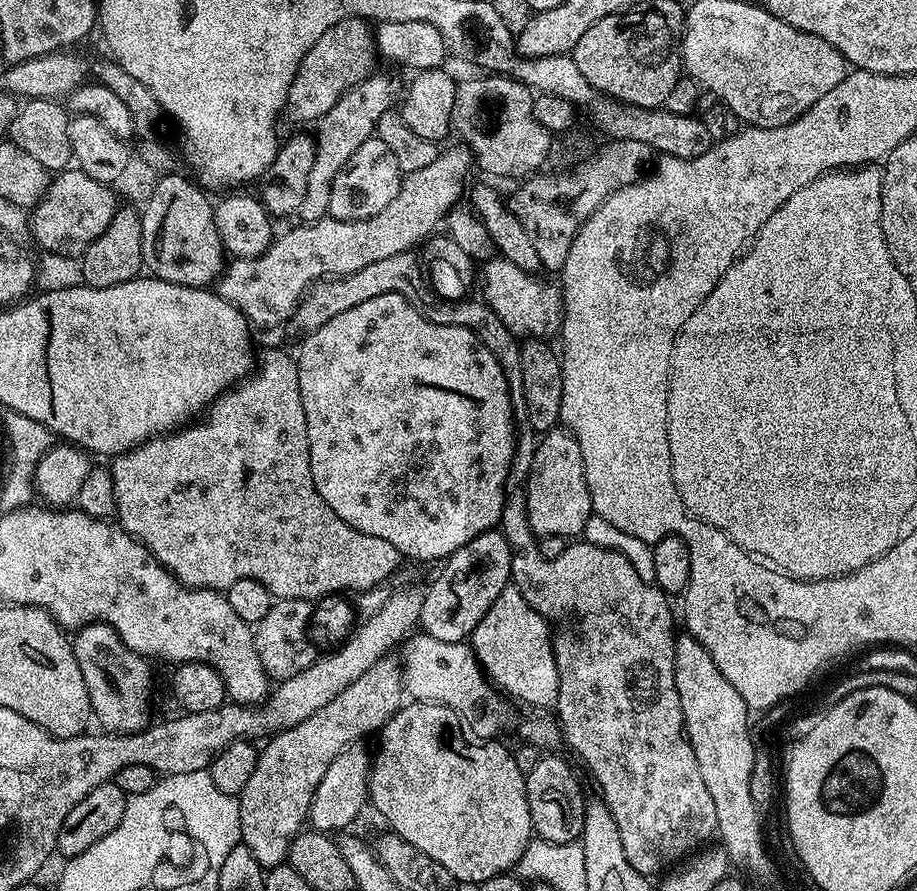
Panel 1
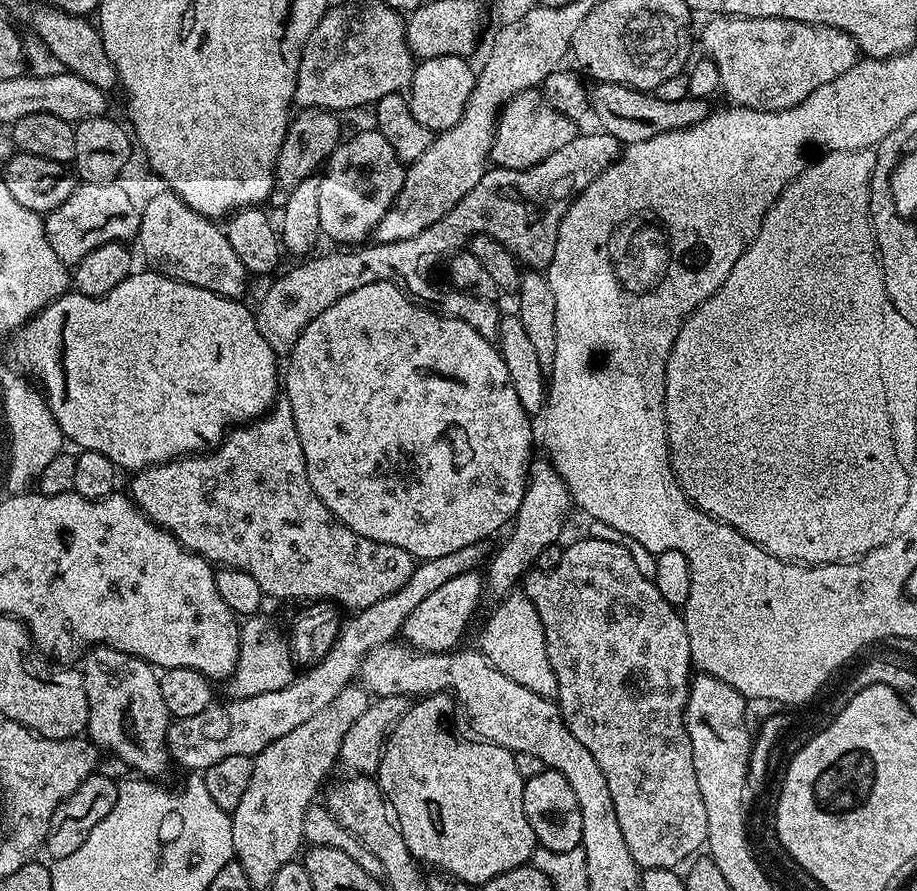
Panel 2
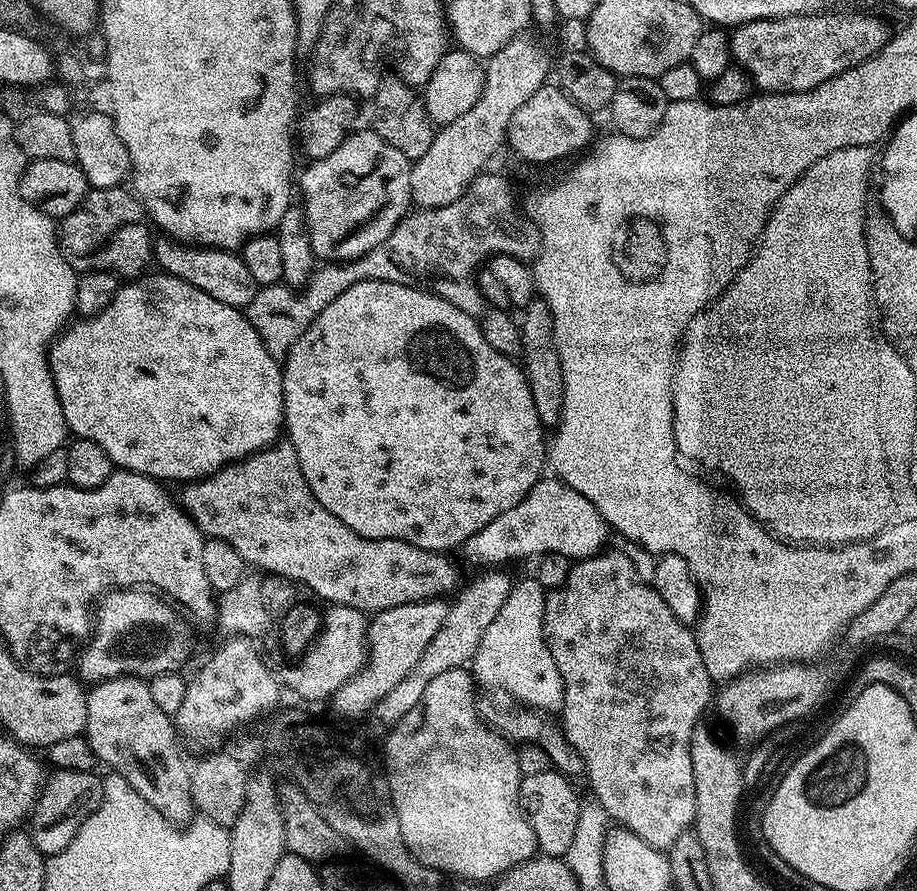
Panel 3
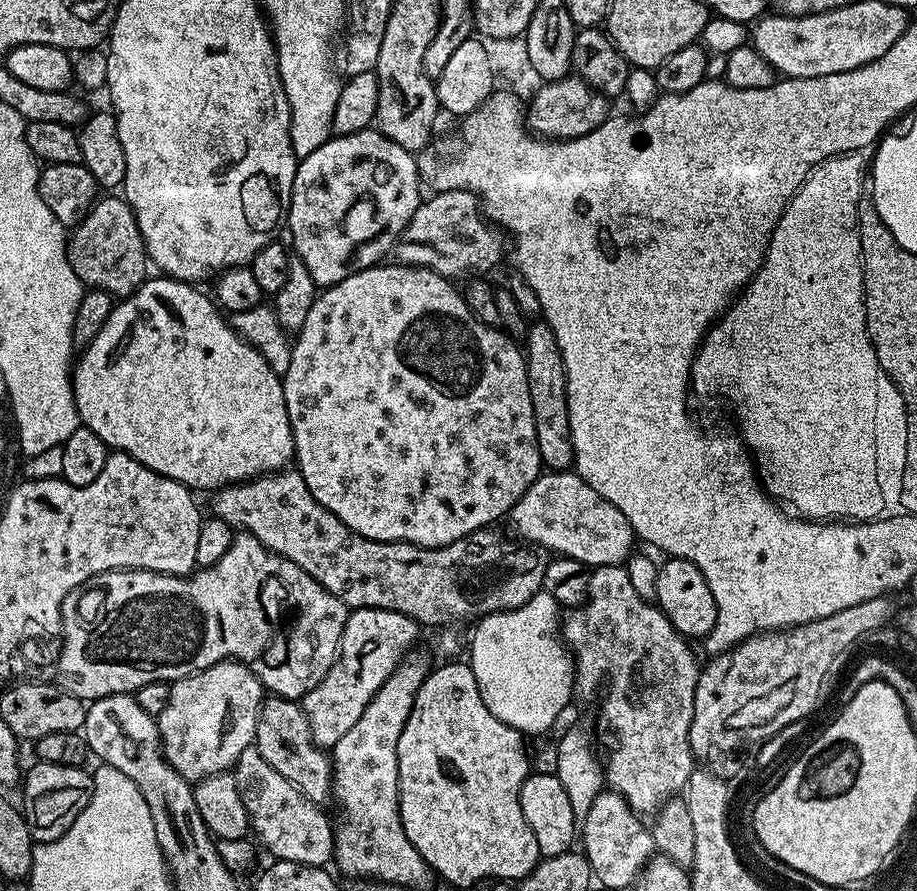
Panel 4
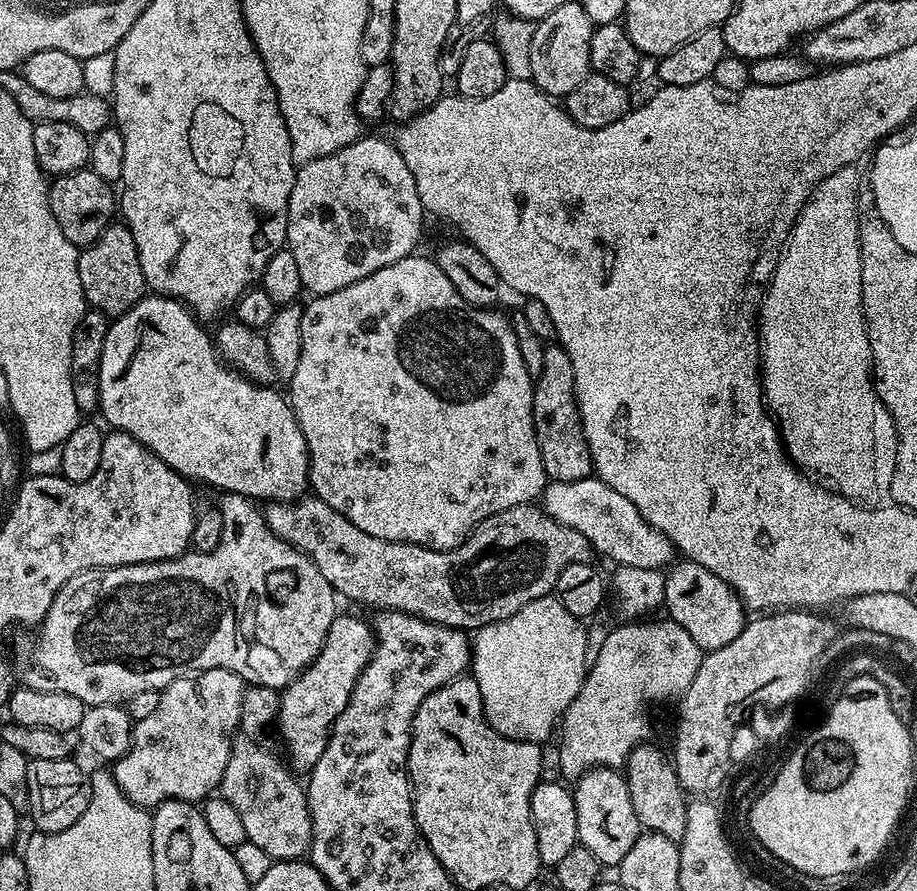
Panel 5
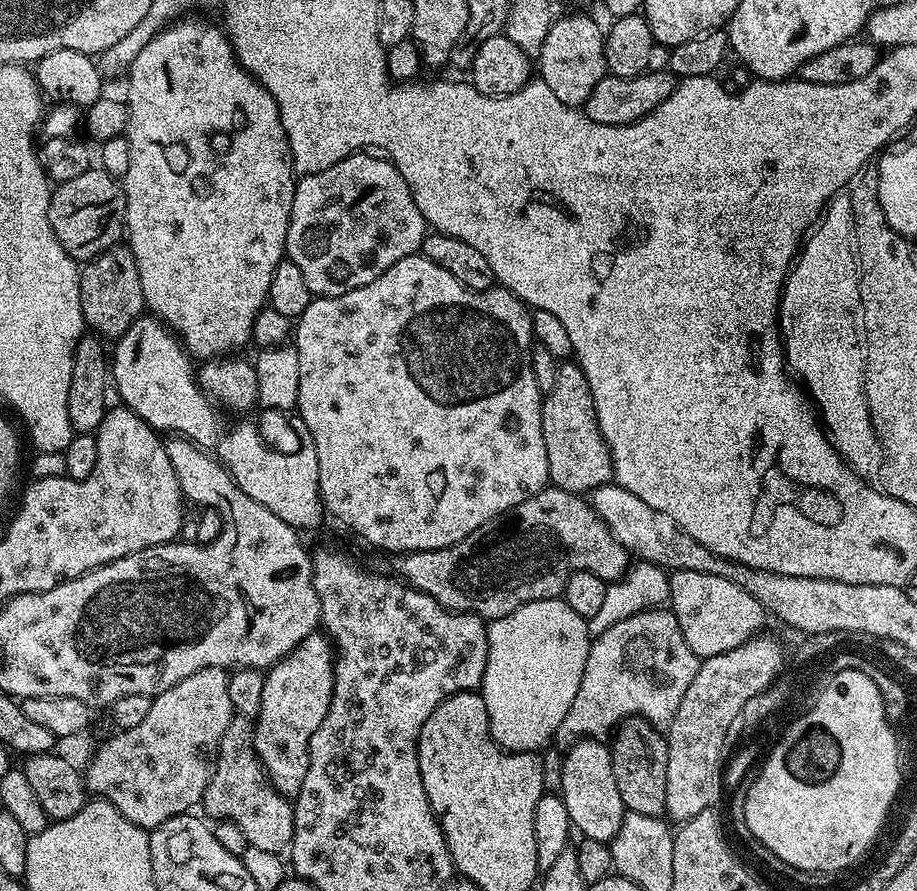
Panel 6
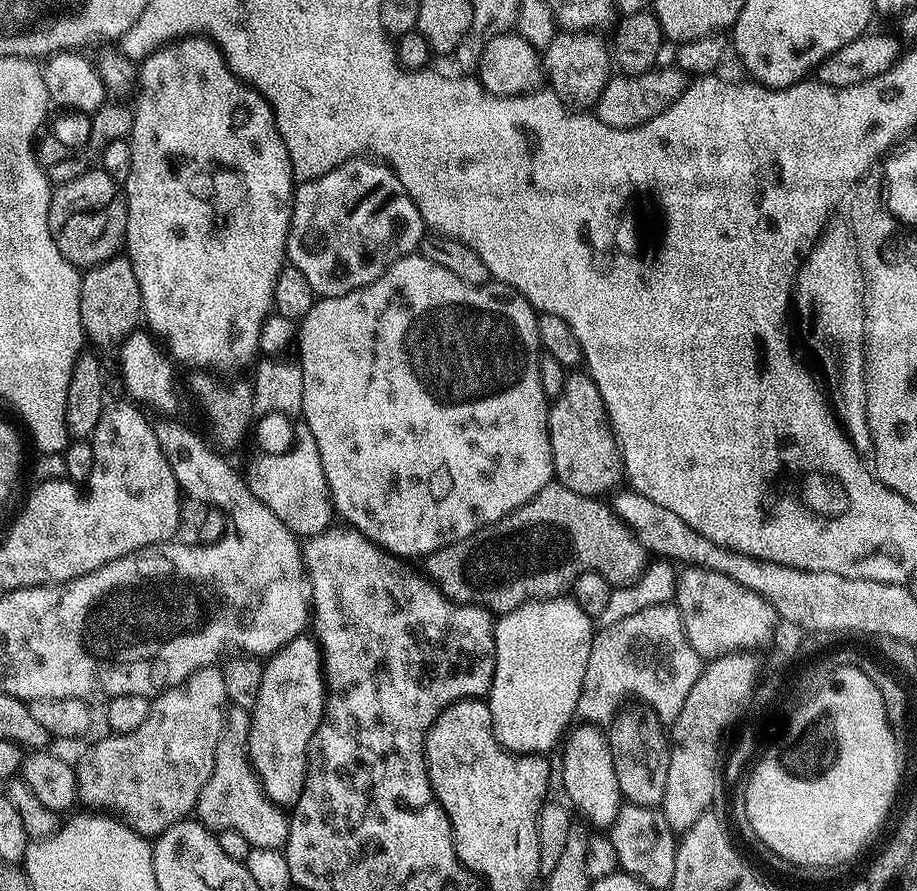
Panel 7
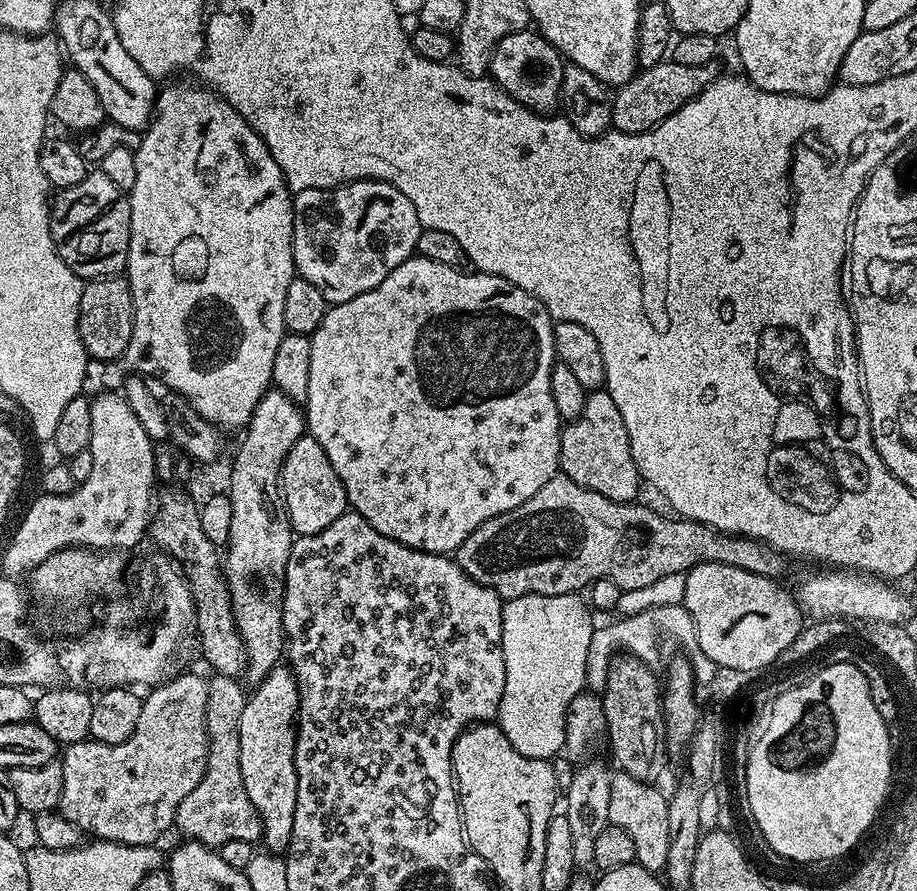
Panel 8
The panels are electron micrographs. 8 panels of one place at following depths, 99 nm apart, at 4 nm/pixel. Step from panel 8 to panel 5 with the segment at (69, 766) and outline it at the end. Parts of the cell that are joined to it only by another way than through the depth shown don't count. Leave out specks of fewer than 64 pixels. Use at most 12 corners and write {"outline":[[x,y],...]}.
{"outline":[[238,674],[179,676],[111,765],[154,810],[200,802],[226,774]]}

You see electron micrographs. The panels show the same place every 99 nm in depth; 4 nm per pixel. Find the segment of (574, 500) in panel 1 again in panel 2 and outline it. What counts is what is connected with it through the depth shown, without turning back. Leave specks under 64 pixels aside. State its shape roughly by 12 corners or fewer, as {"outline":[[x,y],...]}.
{"outline":[[533,459],[512,537],[486,564],[507,596],[561,539],[574,497],[552,461]]}

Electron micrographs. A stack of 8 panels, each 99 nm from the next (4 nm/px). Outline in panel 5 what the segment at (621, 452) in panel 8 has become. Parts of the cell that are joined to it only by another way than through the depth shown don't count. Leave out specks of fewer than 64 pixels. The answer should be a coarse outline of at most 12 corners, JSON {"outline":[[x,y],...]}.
{"outline":[[544,349],[532,421],[552,482],[593,475],[574,362]]}

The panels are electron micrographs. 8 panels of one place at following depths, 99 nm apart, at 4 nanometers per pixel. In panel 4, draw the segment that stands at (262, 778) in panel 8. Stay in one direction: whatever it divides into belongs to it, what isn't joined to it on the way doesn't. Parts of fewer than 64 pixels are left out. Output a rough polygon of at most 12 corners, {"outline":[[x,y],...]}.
{"outline":[[349,611],[334,666],[302,707],[331,750],[413,651],[421,625]]}

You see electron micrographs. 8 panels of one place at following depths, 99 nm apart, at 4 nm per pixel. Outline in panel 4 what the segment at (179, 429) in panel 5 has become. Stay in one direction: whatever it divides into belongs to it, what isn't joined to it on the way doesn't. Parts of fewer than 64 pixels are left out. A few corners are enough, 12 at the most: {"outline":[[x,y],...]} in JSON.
{"outline":[[149,278],[79,353],[81,425],[219,490],[287,469],[282,377]]}

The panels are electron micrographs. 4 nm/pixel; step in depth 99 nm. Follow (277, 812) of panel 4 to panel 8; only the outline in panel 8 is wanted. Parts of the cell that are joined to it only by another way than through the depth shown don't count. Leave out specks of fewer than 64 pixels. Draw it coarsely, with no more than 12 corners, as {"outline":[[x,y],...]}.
{"outline":[[208,680],[208,765],[175,831],[219,850],[255,845],[262,822],[242,782],[246,688]]}

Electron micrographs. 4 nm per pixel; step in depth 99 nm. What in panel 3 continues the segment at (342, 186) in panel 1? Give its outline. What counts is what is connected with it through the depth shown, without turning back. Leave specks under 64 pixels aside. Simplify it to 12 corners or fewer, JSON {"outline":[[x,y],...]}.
{"outline":[[353,131],[298,176],[317,261],[400,225],[412,164]]}

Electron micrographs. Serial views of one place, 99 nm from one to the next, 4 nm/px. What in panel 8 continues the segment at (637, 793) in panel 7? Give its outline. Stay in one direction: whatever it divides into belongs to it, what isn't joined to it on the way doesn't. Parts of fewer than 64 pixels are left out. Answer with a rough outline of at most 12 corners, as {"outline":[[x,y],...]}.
{"outline":[[617,654],[602,693],[616,768],[659,781],[662,684]]}

